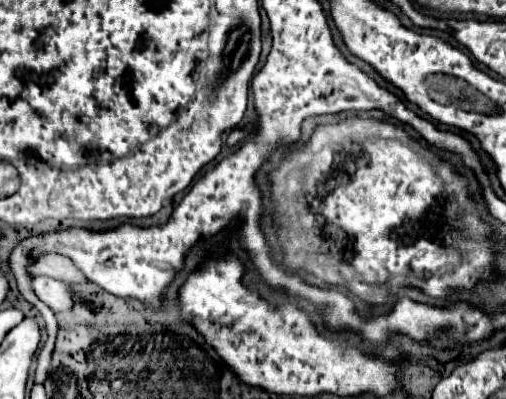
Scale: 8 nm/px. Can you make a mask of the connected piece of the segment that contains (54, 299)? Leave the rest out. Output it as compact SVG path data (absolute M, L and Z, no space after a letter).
M39 275L39 277L33 277L33 291L55 313L67 311L73 305L73 291L63 281L57 281L57 279L41 277Z

